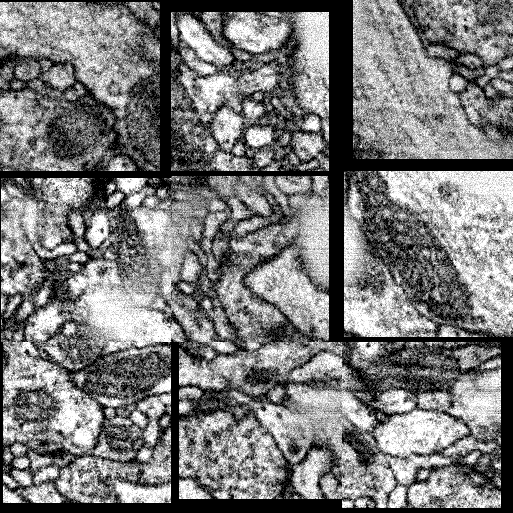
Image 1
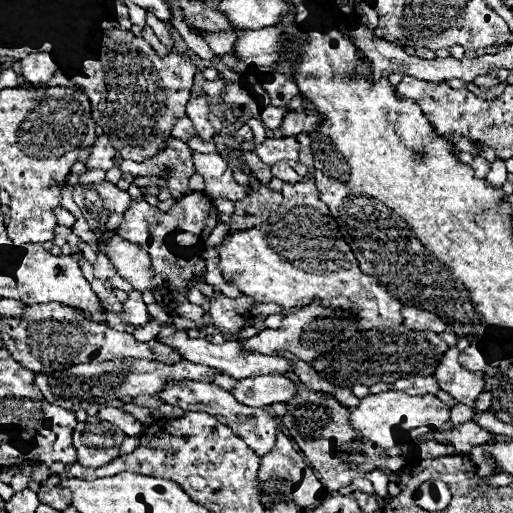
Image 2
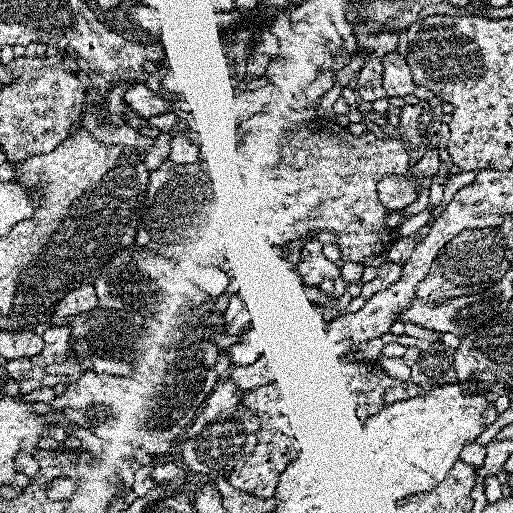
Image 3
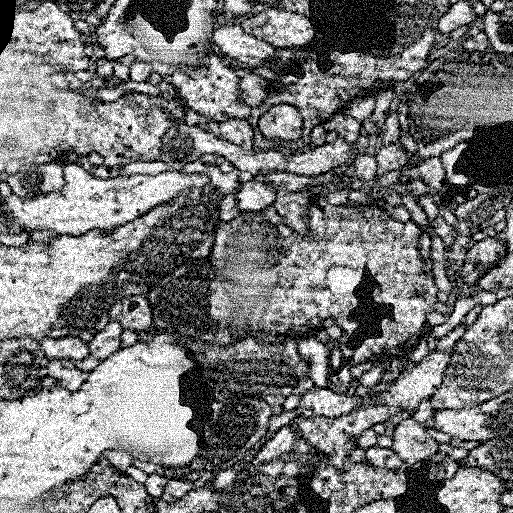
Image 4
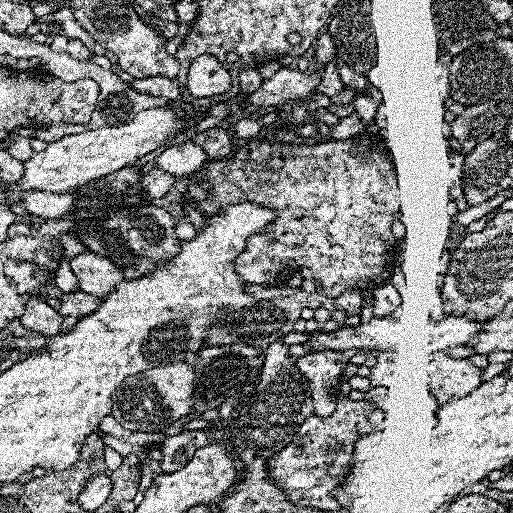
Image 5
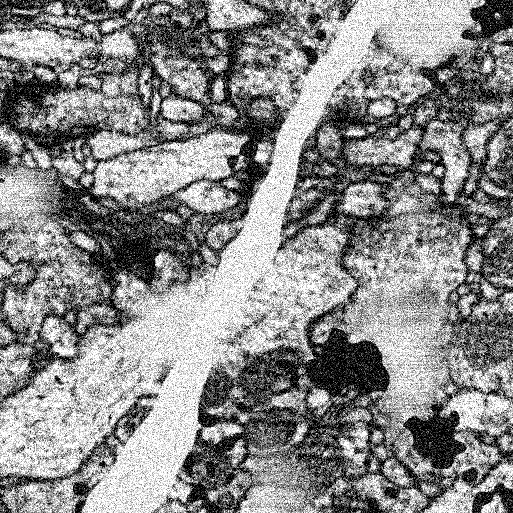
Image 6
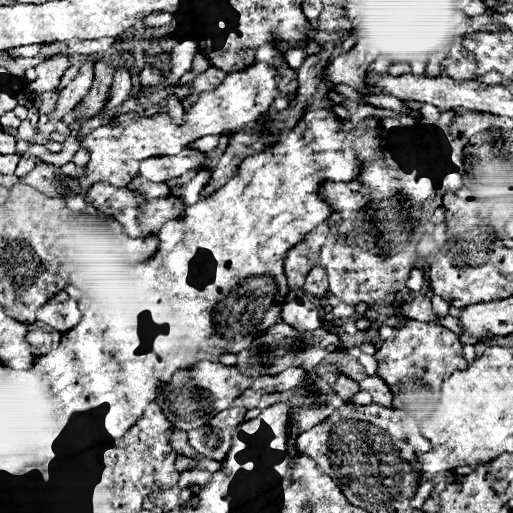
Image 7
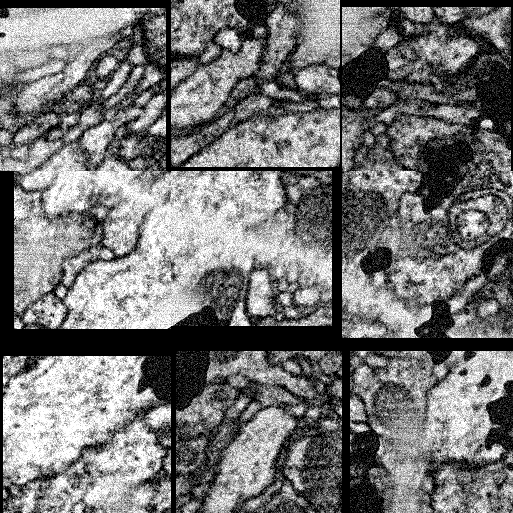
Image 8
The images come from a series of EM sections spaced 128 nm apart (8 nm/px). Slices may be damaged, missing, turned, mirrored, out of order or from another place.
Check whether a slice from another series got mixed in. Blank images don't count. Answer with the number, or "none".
none

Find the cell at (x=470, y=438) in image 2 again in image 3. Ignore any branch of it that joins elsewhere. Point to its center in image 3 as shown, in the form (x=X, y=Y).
(x=91, y=443)

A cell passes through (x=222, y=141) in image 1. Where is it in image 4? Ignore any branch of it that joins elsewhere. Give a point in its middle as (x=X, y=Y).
(x=365, y=165)

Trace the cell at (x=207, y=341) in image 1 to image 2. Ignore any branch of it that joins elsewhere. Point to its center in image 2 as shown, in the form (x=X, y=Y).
(x=132, y=263)

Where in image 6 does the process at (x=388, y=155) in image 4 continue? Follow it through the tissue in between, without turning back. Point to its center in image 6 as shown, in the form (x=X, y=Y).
(x=446, y=138)

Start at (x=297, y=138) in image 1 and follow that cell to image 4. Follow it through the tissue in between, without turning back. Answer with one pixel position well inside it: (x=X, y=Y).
(x=239, y=132)

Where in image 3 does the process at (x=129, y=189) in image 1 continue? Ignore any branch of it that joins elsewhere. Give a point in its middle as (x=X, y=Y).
(x=398, y=80)

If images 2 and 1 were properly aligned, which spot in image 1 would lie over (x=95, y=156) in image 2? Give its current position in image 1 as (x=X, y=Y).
(x=119, y=163)

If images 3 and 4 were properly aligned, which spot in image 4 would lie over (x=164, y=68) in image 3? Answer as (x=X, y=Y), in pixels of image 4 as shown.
(x=275, y=106)

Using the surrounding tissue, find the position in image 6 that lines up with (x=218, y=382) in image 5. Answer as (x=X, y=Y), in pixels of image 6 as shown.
(x=256, y=438)

